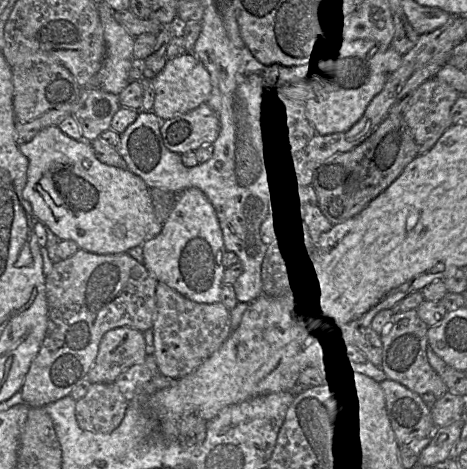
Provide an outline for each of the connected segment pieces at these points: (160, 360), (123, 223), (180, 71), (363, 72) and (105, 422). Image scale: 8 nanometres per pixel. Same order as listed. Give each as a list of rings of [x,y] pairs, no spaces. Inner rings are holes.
[[[157,282],[151,330],[153,346],[147,346],[147,354],[154,356],[160,374],[179,379],[201,365],[228,338],[229,312],[217,303],[189,301],[166,284]]]
[[[49,126],[37,133],[31,141],[20,145],[19,151],[28,159],[27,182],[22,196],[31,204],[35,218],[60,240],[72,240],[79,249],[107,255],[125,253],[161,232],[163,223],[156,218],[150,188],[128,169],[100,162],[90,142],[72,139],[57,126]]]
[[[186,52],[169,59],[163,69],[150,80],[150,85],[154,93],[152,112],[163,120],[189,112],[206,103],[211,92],[208,71],[193,54]]]
[[[341,40],[335,44],[310,75],[311,87],[305,109],[316,134],[342,133],[355,125],[371,100],[382,91],[388,77],[400,67],[402,58],[392,47],[380,51],[375,42],[357,44]]]
[[[92,383],[84,397],[76,401],[75,417],[83,430],[93,433],[109,434],[122,422],[129,401],[113,383]]]

